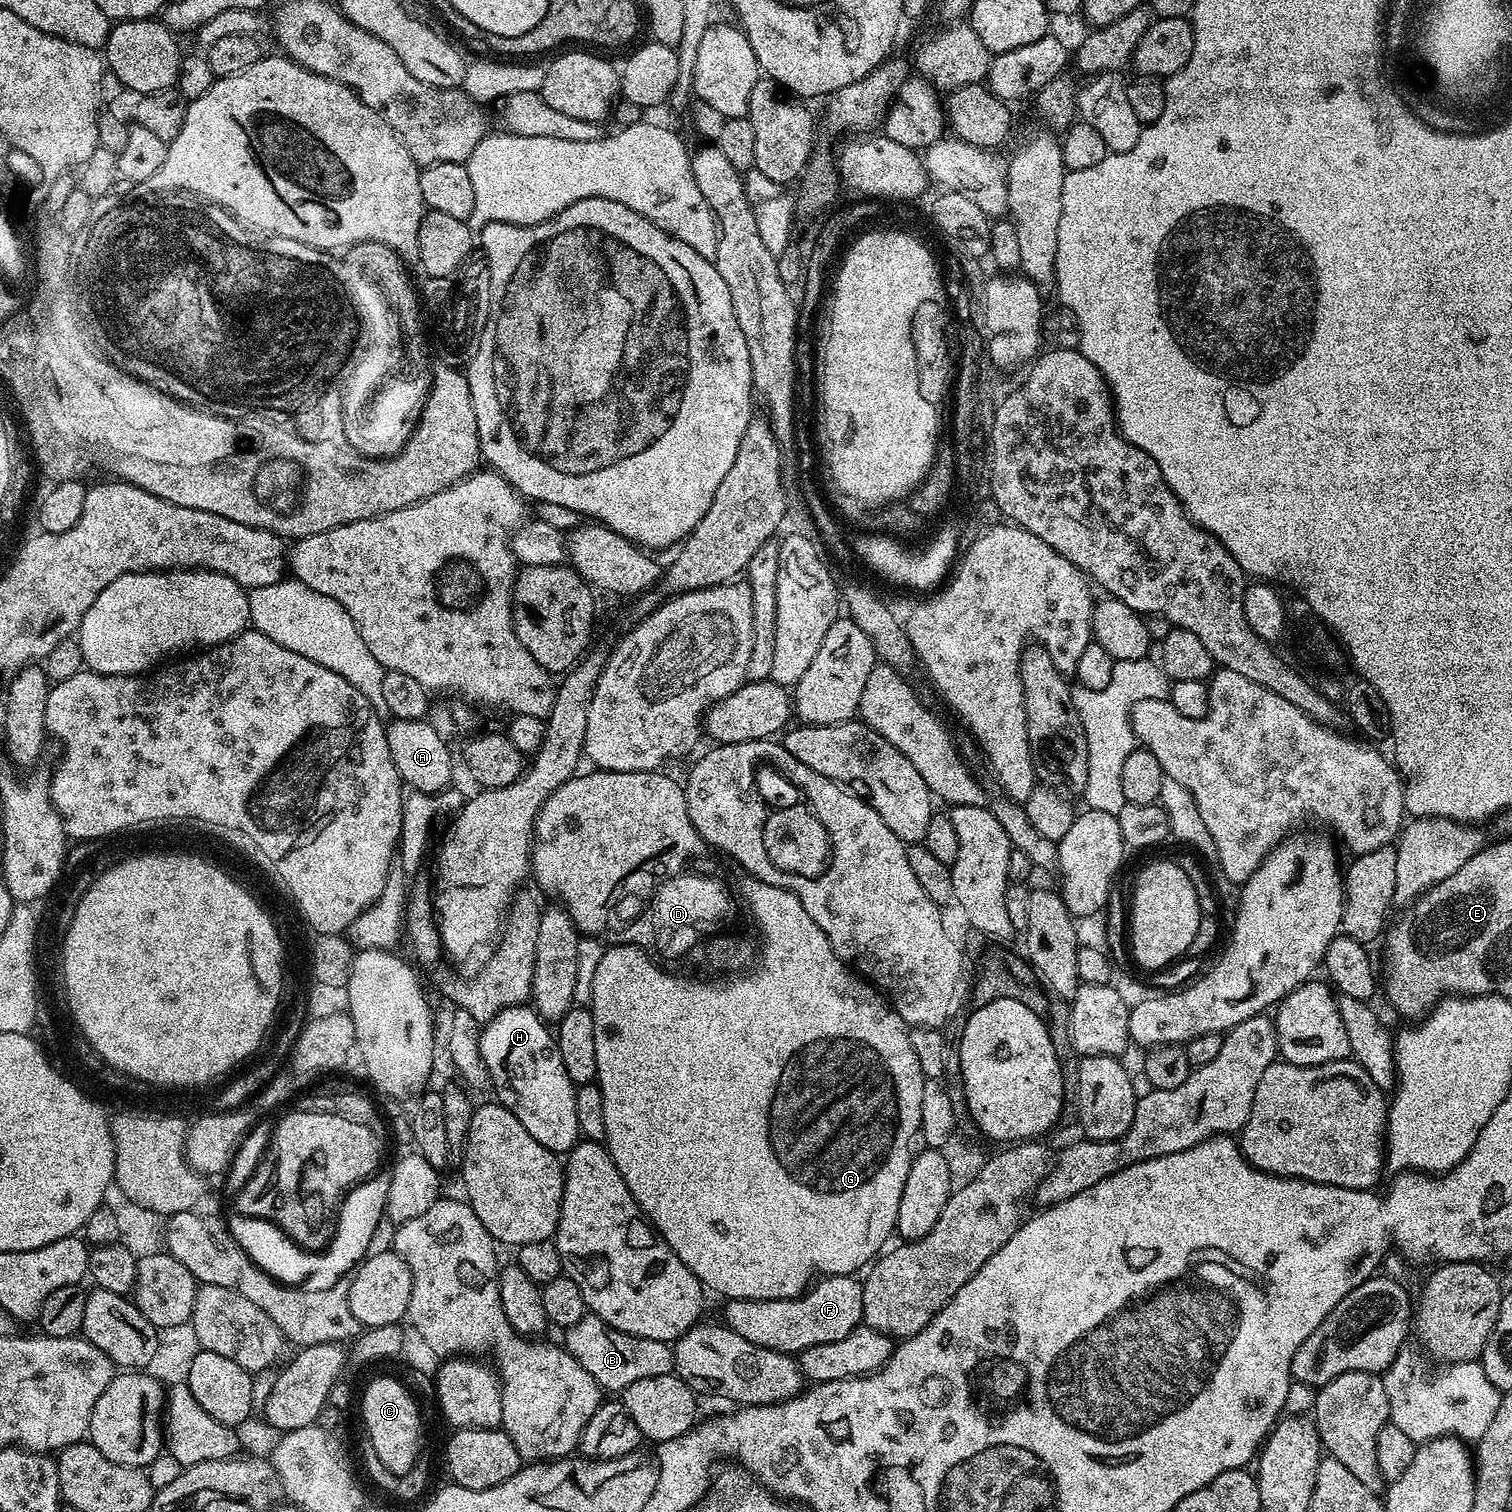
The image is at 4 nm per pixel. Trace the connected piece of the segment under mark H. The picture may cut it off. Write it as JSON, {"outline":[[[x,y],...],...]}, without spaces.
{"outline":[[[531,1006],[503,1008],[480,1028],[481,1056],[498,1103],[526,1126],[534,1142],[542,1142],[551,1152],[567,1154],[581,1139],[574,1107],[576,1088],[567,1076],[555,1035],[548,1033],[548,1028]]]}

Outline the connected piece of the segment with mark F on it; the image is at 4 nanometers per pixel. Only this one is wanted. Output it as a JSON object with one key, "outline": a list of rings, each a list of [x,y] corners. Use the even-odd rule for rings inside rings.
{"outline":[[[855,1275],[820,1276],[807,1290],[788,1300],[728,1300],[725,1303],[723,1323],[734,1334],[785,1354],[799,1354],[822,1342],[838,1342],[850,1330],[861,1327],[863,1283]]]}

